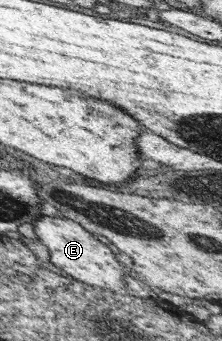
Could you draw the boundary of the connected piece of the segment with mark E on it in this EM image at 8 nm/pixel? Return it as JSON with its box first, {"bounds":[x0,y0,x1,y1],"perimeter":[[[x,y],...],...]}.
{"bounds":[31,215,125,293],"perimeter":[[[41,215],[31,223],[36,239],[46,248],[49,262],[54,267],[89,286],[124,293],[122,278],[125,274],[121,269],[123,266],[105,244],[97,241],[93,234],[87,232],[78,222],[67,217]]]}

